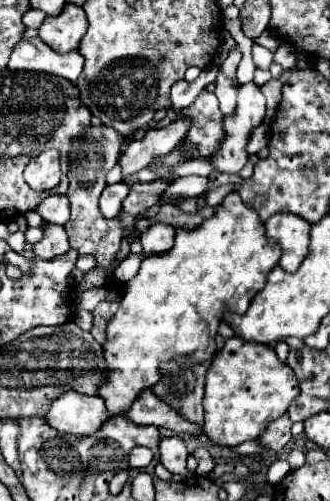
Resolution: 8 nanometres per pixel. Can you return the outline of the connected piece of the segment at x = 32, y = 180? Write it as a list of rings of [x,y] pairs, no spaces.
[[[56,149],[42,151],[26,165],[26,183],[32,189],[54,189],[60,183],[60,153]]]

